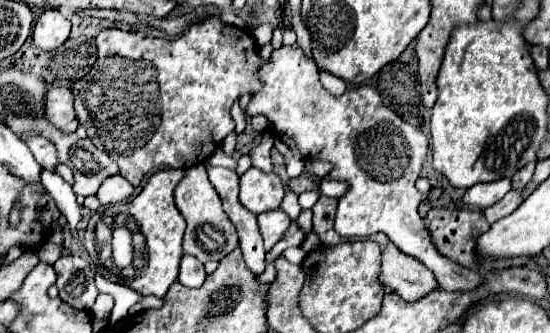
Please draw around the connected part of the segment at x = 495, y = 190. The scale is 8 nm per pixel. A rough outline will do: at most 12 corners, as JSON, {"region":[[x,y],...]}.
{"region":[[509,177],[467,189],[467,207],[487,209],[509,191]]}

